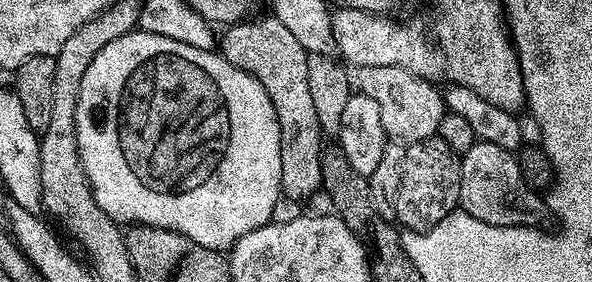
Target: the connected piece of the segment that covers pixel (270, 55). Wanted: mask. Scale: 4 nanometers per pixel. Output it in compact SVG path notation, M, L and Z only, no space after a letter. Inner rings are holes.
M274 16L255 17L236 22L222 31L221 53L229 64L252 74L261 88L269 92L269 100L273 104L273 112L277 112L277 124L281 128L279 189L286 197L306 200L315 193L318 195L323 185L319 154L325 145L325 135L319 127L317 112L313 109L313 96L309 92L308 53L281 20Z

